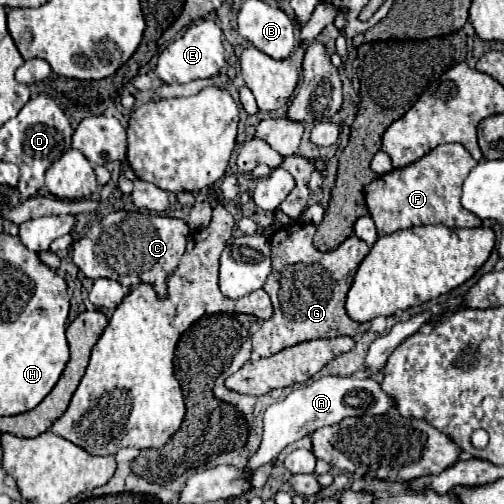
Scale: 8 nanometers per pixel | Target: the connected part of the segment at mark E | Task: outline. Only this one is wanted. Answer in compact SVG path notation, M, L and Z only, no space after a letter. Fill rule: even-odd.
M202 20L200 24L192 24L180 38L176 38L160 56L156 66L156 76L164 84L186 84L198 78L210 78L216 76L224 60L224 46L222 46L222 30L212 20Z

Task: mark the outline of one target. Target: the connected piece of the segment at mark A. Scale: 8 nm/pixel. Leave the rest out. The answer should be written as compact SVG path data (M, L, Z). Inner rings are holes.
M326 376L320 380L314 380L298 390L292 390L284 400L274 402L264 412L264 436L258 452L248 460L244 472L254 474L256 468L262 464L272 462L288 444L302 440L304 436L310 436L322 426L338 424L346 416L376 416L386 414L394 408L394 400L382 392L380 384L372 378L352 378L352 376Z

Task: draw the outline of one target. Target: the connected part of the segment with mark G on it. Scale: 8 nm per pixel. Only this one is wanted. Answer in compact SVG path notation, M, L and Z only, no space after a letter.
M296 222L278 228L270 236L272 272L264 290L272 298L274 314L252 334L252 350L262 358L314 338L354 338L360 332L360 324L346 314L344 304L354 274L370 250L364 240L350 236L336 250L320 252L312 246L312 236L316 231L316 226L310 222Z

